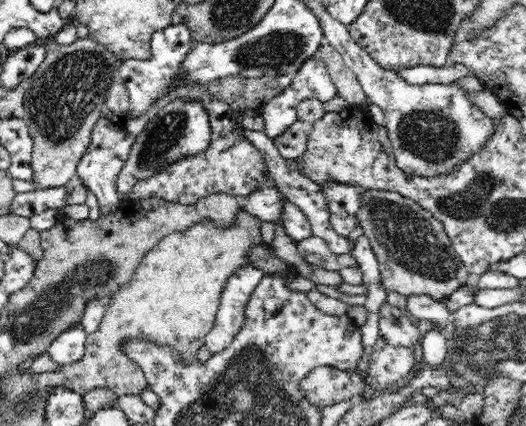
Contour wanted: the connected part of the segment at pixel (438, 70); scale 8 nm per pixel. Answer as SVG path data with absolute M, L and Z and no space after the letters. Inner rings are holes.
M454 63L450 66L416 66L400 70L397 73L409 84L451 84L472 75L463 64Z

